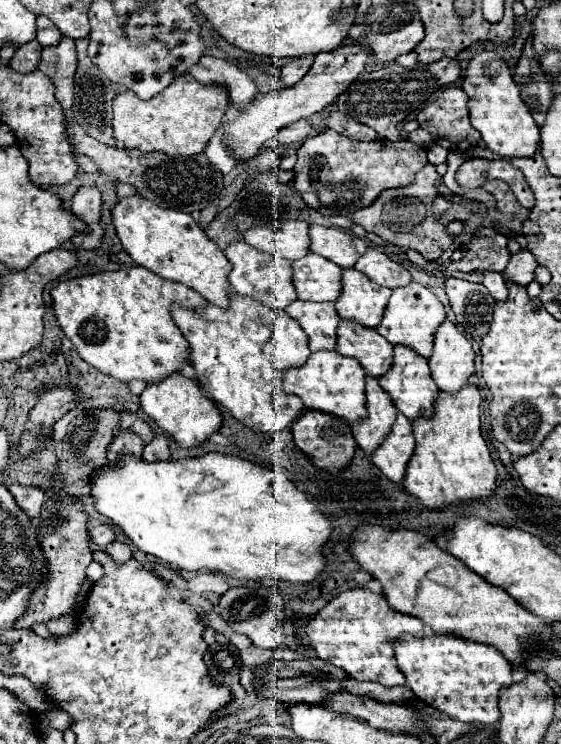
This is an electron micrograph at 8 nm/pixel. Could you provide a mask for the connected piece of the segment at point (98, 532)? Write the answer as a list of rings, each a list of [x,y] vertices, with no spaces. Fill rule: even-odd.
[[[102,523],[102,525],[88,525],[88,531],[92,535],[92,541],[96,545],[100,545],[100,547],[106,547],[106,545],[110,545],[116,539],[114,529],[110,525],[106,525],[106,523]]]

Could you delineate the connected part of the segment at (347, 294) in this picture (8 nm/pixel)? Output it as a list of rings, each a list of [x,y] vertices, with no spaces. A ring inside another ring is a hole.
[[[344,269],[342,273],[342,295],[336,301],[340,319],[356,321],[368,329],[376,329],[382,321],[392,291],[372,283],[356,269]]]

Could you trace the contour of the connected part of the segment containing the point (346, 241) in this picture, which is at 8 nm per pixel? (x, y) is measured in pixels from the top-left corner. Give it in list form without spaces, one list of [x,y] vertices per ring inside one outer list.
[[[310,225],[310,251],[336,263],[338,267],[354,267],[366,253],[366,243],[344,229]]]

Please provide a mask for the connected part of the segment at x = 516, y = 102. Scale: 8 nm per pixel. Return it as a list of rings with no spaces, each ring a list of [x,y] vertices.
[[[494,51],[478,53],[466,67],[462,89],[468,95],[470,123],[476,131],[480,131],[486,147],[502,157],[532,157],[538,149],[540,129],[534,123],[528,107],[520,99],[520,89],[512,81],[510,69],[504,59]]]

